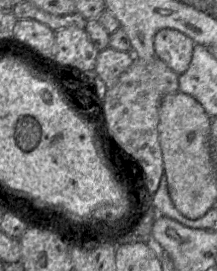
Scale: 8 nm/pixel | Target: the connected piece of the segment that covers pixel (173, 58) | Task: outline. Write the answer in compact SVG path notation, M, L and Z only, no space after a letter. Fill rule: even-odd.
M161 29L154 36L155 55L177 75L187 71L195 42L175 29Z

